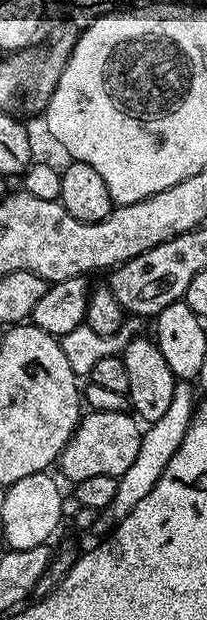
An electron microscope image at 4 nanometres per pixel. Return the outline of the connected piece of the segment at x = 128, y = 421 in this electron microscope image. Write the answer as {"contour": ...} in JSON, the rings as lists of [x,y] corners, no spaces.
{"contour":[[[87,411],[78,421],[78,429],[64,446],[60,457],[62,472],[77,482],[84,478],[93,478],[99,474],[122,476],[140,450],[143,429],[138,428],[139,421],[129,411],[125,412],[91,412]]]}

